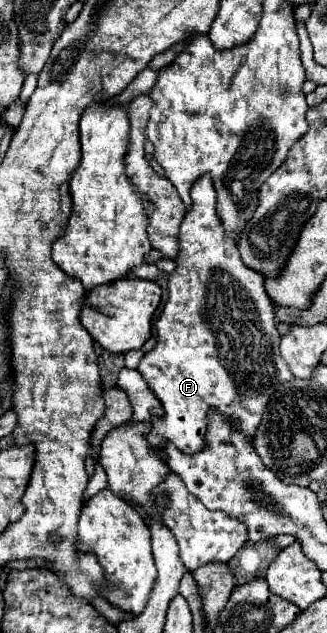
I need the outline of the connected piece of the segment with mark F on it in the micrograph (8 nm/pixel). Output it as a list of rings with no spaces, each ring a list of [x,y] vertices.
[[[202,176],[194,188],[192,188],[192,210],[184,216],[182,220],[182,226],[180,226],[180,254],[176,258],[176,272],[170,274],[170,280],[168,280],[168,292],[170,292],[170,298],[168,298],[168,304],[164,306],[158,322],[156,322],[156,348],[150,350],[148,354],[144,354],[144,358],[140,360],[138,364],[138,372],[144,376],[144,380],[150,384],[152,392],[156,394],[156,398],[160,400],[162,408],[164,408],[164,418],[152,418],[152,432],[148,434],[148,444],[154,452],[162,454],[166,444],[172,442],[180,452],[184,454],[196,454],[200,450],[206,448],[206,424],[208,424],[208,412],[210,410],[216,410],[220,412],[222,416],[228,418],[228,422],[238,428],[248,440],[254,438],[256,434],[256,428],[260,426],[260,420],[262,420],[262,414],[266,410],[266,404],[270,400],[270,396],[274,394],[274,390],[278,388],[278,384],[284,384],[284,382],[290,382],[294,378],[294,374],[290,372],[290,368],[284,364],[282,356],[280,356],[280,334],[278,334],[278,328],[276,328],[276,316],[274,316],[274,304],[272,300],[268,298],[266,290],[264,290],[264,276],[260,276],[258,272],[254,272],[252,268],[246,268],[246,264],[242,262],[240,258],[240,252],[236,248],[236,242],[226,238],[224,236],[224,228],[222,228],[222,222],[218,220],[218,214],[216,214],[216,194],[212,190],[212,182],[210,182],[210,176]]]

